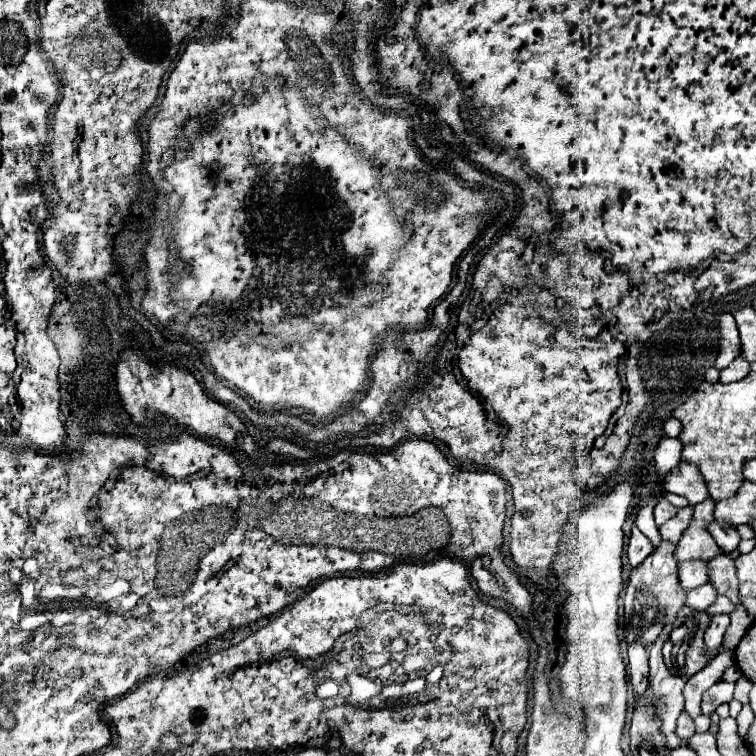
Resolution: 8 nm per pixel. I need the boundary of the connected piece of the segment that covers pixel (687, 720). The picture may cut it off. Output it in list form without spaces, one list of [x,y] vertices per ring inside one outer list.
[[[682,712],[680,714],[680,720],[678,720],[678,726],[676,726],[676,736],[680,738],[688,738],[688,736],[694,736],[696,734],[696,728],[694,728],[694,720]]]

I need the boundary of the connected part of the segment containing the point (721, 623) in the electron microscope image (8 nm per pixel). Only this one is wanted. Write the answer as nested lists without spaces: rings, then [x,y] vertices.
[[[716,614],[712,616],[712,622],[704,634],[704,640],[706,640],[706,648],[704,648],[704,654],[710,658],[720,646],[722,646],[722,638],[724,638],[724,632],[730,624],[730,616],[728,614]]]

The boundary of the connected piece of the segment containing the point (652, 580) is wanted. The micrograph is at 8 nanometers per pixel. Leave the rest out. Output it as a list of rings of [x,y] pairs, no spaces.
[[[662,540],[656,552],[648,556],[648,560],[632,568],[630,580],[626,586],[626,596],[624,596],[624,610],[626,610],[624,634],[628,642],[644,640],[644,644],[648,646],[654,644],[664,624],[670,624],[672,620],[676,620],[676,612],[686,604],[686,590],[678,582],[678,560],[674,558],[674,552],[676,552],[676,546]]]

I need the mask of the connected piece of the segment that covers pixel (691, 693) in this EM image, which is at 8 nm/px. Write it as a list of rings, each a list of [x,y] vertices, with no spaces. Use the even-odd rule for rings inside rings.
[[[720,652],[704,670],[700,670],[696,676],[692,676],[692,680],[688,680],[686,688],[684,688],[684,698],[686,698],[686,712],[696,718],[702,714],[700,710],[700,702],[702,702],[702,694],[716,684],[722,678],[722,672],[726,668],[730,668],[734,664],[734,652]]]

